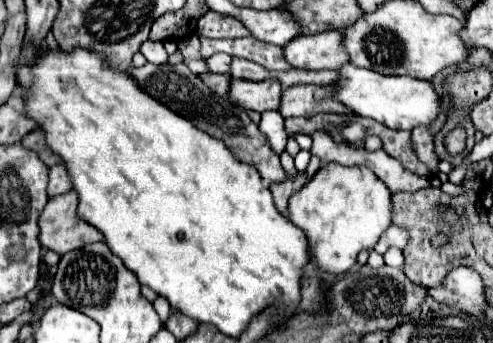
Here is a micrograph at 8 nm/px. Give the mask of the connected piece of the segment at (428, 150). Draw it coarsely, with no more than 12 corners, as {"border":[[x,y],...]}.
{"border":[[412,130],[412,148],[432,176],[440,158],[434,152],[434,134]]}

